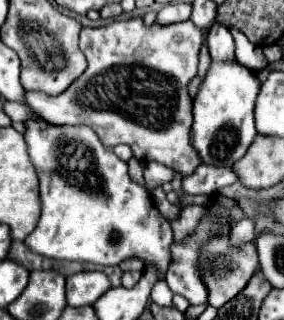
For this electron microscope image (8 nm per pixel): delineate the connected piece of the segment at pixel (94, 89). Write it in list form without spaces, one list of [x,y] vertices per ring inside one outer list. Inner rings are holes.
[[[140,17],[128,19],[128,21],[114,21],[106,27],[90,29],[84,27],[80,33],[80,49],[86,57],[90,57],[88,69],[70,85],[62,95],[46,95],[40,91],[26,93],[28,105],[40,113],[46,121],[58,123],[58,125],[88,125],[92,127],[102,143],[106,143],[108,149],[112,149],[118,143],[124,143],[132,149],[134,157],[138,161],[156,161],[170,169],[180,171],[184,177],[194,171],[194,167],[200,165],[200,159],[190,145],[190,125],[192,125],[192,103],[188,97],[188,81],[196,75],[198,69],[198,53],[202,45],[202,31],[192,25],[190,21],[174,23],[166,27],[144,27]],[[102,99],[132,99],[124,101],[114,109],[104,109]]]

